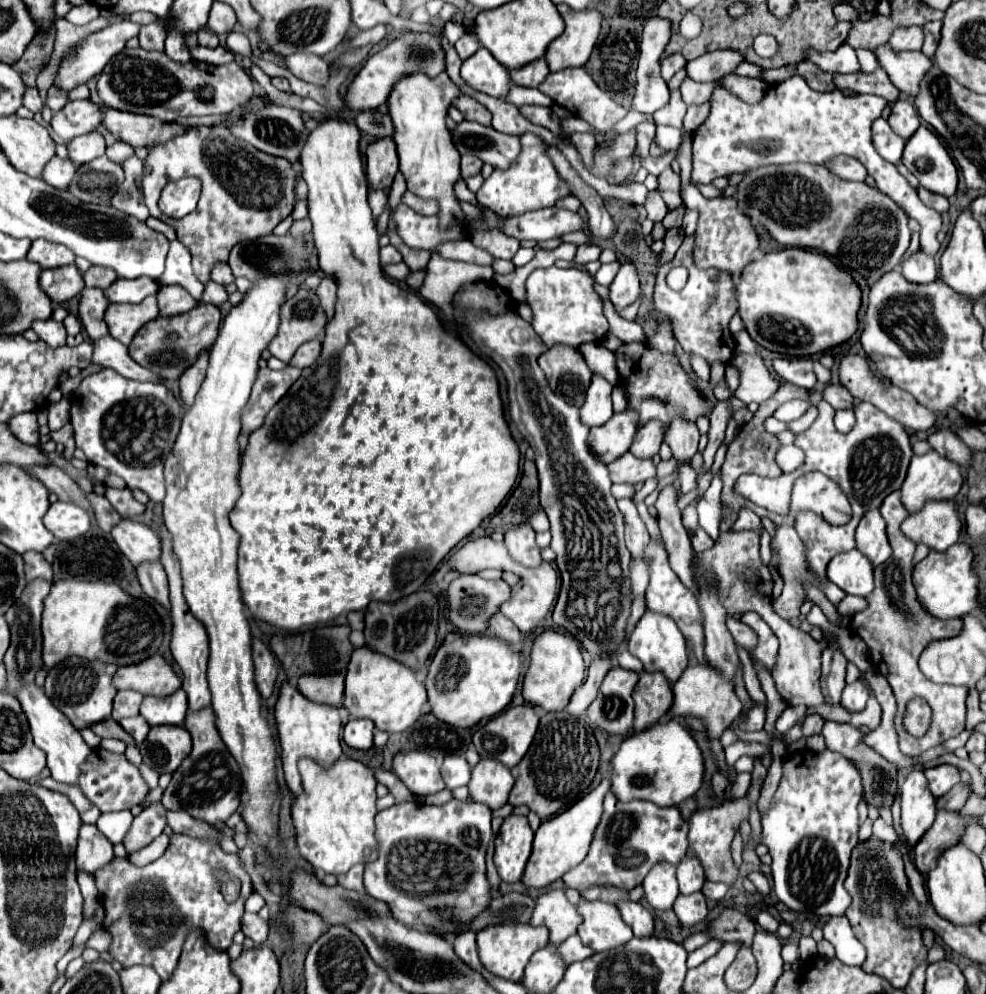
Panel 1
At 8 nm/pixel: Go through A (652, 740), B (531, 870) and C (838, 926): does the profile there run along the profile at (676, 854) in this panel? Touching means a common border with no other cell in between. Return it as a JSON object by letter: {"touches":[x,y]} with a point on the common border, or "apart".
{"A":{"touches":[642,800]},"B":{"touches":[591,838]},"C":"apart"}

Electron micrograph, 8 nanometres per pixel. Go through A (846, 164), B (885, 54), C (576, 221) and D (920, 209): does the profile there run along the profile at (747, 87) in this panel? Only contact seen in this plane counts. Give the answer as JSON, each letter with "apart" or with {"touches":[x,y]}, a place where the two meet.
{"A":"apart","B":"apart","C":"apart","D":{"touches":[742,99]}}

